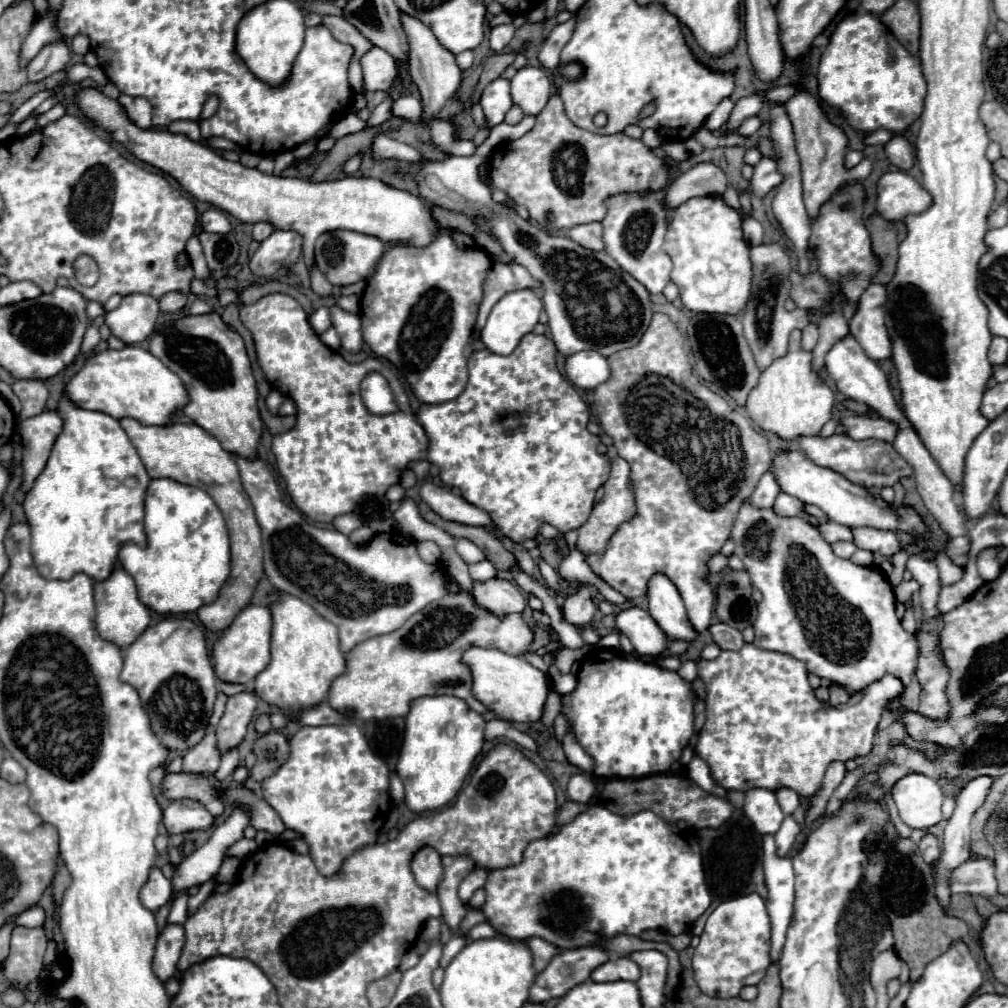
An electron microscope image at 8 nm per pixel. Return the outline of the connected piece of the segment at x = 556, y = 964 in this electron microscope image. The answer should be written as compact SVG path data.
M598 946L562 950L552 962L536 976L528 1002L542 1004L550 998L562 998L576 984L590 978L590 972L608 960L606 952Z

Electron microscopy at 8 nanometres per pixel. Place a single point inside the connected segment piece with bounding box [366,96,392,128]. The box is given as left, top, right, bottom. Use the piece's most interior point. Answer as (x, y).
(384, 111)

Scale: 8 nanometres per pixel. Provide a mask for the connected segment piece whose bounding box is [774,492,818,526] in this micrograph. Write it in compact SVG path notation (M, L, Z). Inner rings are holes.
M780 492L778 498L776 498L776 502L774 502L774 510L776 510L780 516L802 516L802 518L808 520L810 524L818 526L818 520L816 520L814 516L808 516L802 506L804 506L804 504L802 504L798 498L794 498L794 496L786 494L786 492Z

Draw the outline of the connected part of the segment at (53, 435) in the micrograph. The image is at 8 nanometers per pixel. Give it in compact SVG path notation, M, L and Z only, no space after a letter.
M46 410L18 424L18 432L24 438L24 490L30 490L36 476L44 470L62 426L64 420L58 410Z

